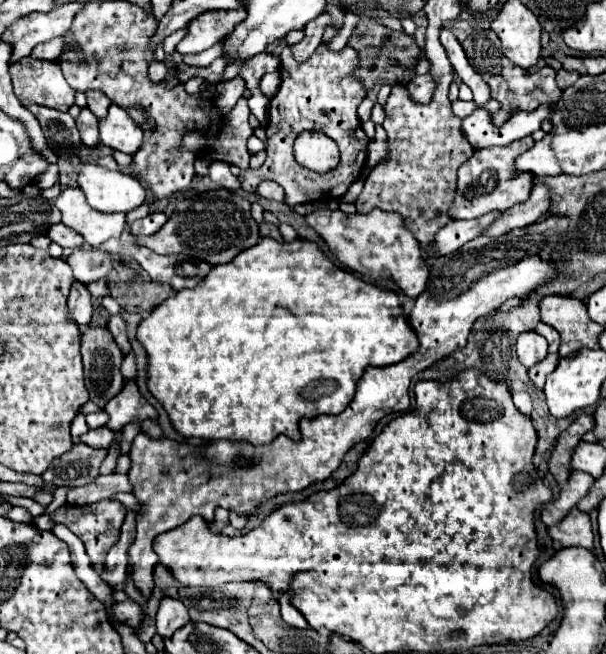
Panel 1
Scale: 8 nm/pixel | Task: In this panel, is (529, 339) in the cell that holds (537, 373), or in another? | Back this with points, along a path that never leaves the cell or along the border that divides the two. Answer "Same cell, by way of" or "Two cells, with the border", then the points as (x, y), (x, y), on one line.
Two cells, with the border (528, 370), (533, 365), (536, 365), (539, 361), (545, 359), (548, 353)

